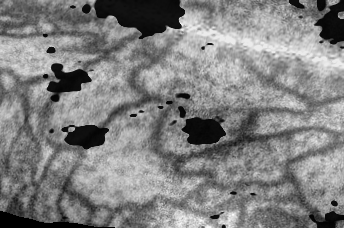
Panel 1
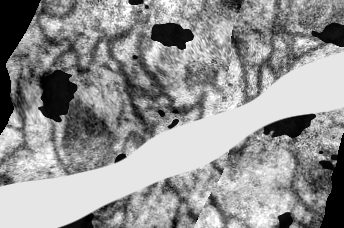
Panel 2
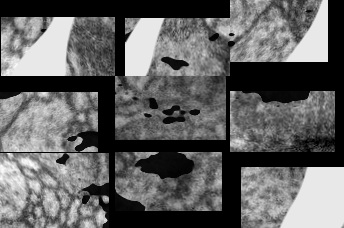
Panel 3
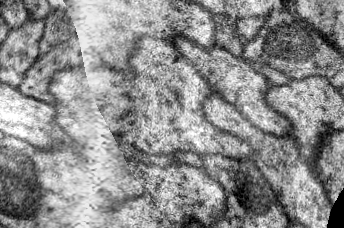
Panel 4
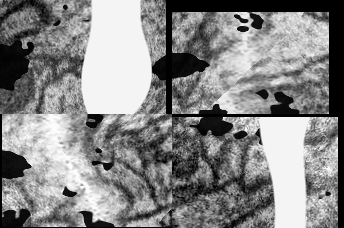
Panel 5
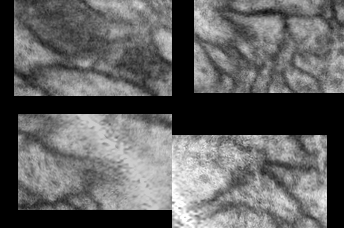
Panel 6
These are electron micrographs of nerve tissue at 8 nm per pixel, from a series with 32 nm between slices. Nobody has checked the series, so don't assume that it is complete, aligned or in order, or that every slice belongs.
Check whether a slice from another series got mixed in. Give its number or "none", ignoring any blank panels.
3

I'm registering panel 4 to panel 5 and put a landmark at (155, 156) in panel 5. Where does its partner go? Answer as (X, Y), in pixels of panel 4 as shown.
(28, 35)

